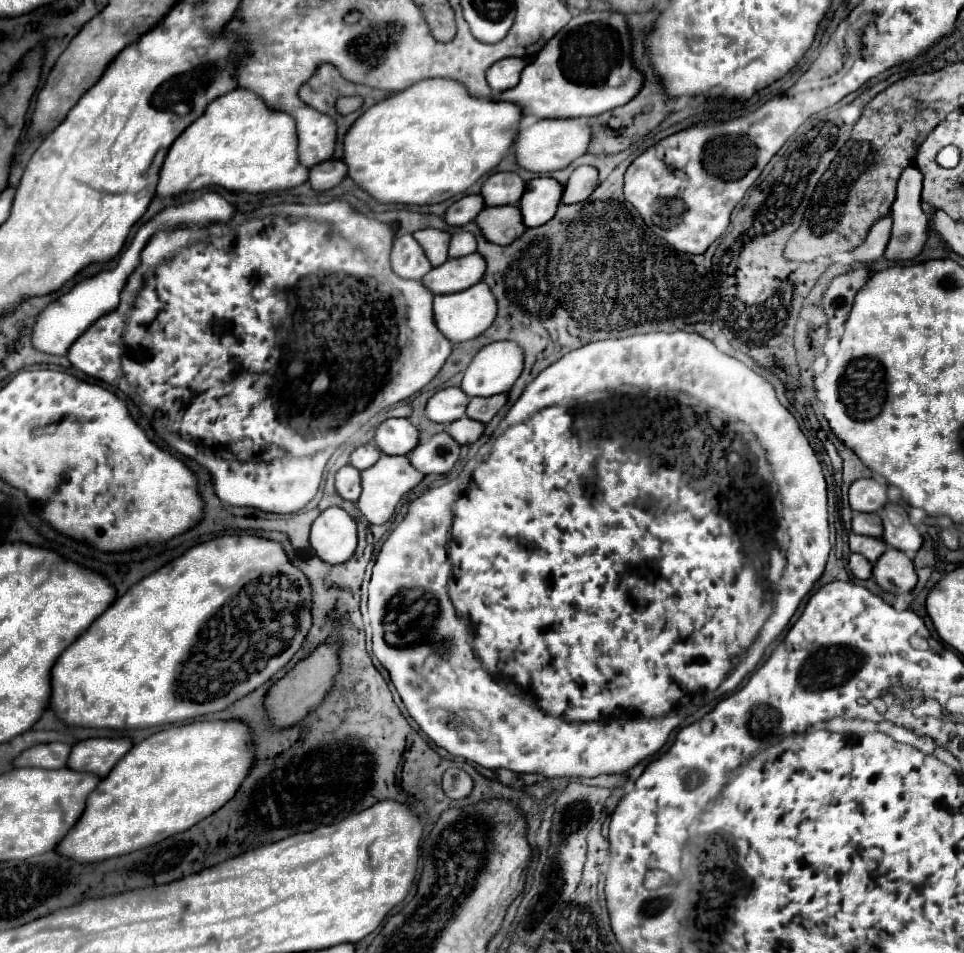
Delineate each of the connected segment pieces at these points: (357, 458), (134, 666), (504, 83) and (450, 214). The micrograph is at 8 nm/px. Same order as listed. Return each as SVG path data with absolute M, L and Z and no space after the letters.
M365 444L365 446L359 446L359 448L355 448L355 450L351 452L349 464L361 472L361 470L365 470L365 468L371 468L373 462L379 460L379 456L381 456L381 452L375 450L373 444Z
M243 534L243 536L221 536L205 544L193 546L183 556L175 558L173 562L165 564L163 568L155 570L153 574L145 576L141 582L131 586L59 656L59 662L55 662L55 666L51 668L51 706L49 708L53 708L55 716L67 726L81 726L81 728L95 728L95 730L103 730L103 728L141 730L141 728L185 722L197 716L225 710L239 698L247 696L249 692L265 684L299 650L305 634L311 628L311 600L313 600L313 592L311 592L309 580L305 578L301 570L297 570L289 562L279 542Z
M503 58L487 72L487 84L493 92L503 92L519 84L521 72L525 68L525 60L521 58Z
M479 194L475 196L463 196L461 200L453 202L445 212L445 222L449 226L465 226L477 218L477 214L485 208L483 198Z

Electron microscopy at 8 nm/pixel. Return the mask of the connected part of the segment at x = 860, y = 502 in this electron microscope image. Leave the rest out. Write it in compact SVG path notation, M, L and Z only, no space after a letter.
M873 478L855 480L849 488L849 504L855 512L879 512L887 504L887 488Z

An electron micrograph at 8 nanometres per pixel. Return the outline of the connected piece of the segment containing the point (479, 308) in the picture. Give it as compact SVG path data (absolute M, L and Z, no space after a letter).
M477 282L475 286L455 292L455 294L433 296L435 324L437 324L439 332L443 336L447 336L447 340L451 340L451 342L465 342L465 340L477 338L491 326L491 322L495 320L495 314L497 314L497 302L485 282Z

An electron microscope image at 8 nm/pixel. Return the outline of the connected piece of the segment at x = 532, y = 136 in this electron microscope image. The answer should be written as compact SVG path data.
M581 118L571 120L537 120L531 126L521 126L519 134L515 138L515 158L517 164L529 172L553 172L569 166L575 158L583 156L587 152L587 144L591 140L591 128Z

